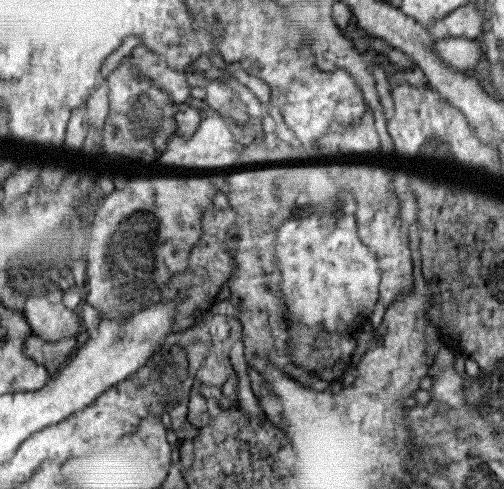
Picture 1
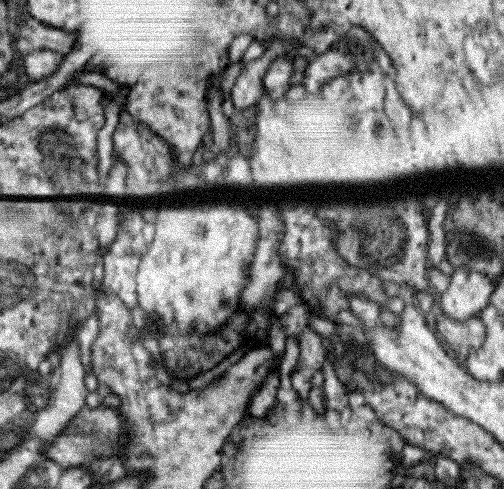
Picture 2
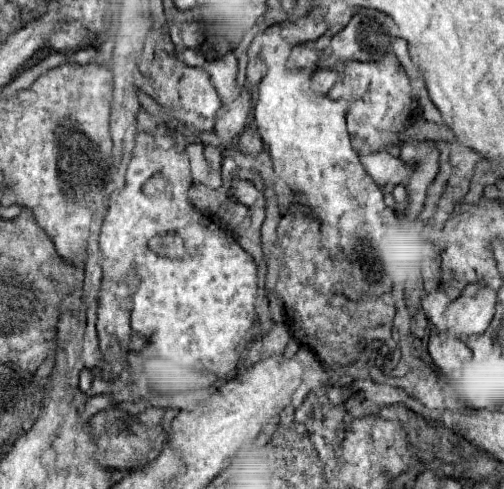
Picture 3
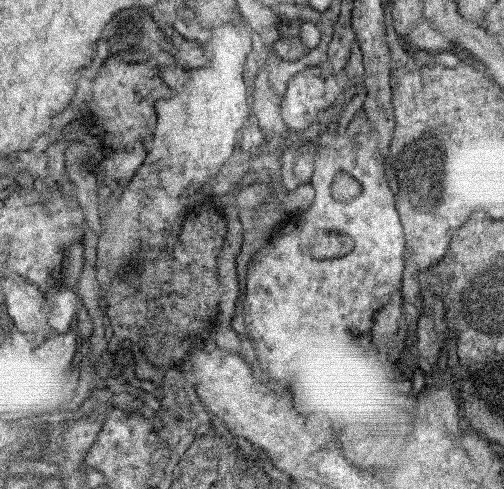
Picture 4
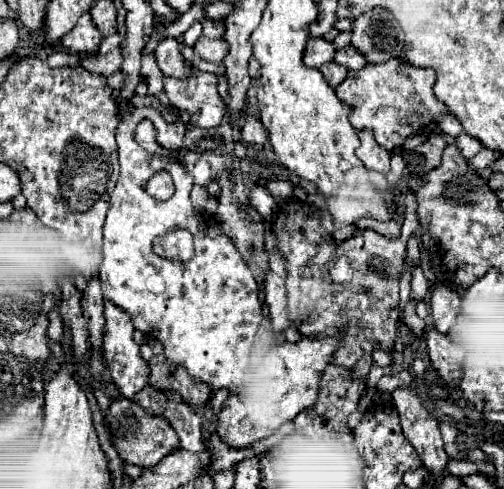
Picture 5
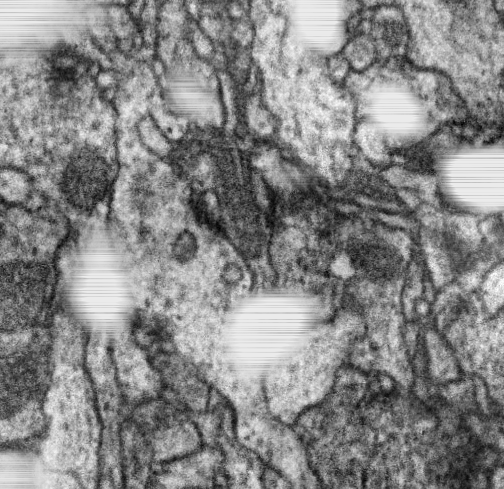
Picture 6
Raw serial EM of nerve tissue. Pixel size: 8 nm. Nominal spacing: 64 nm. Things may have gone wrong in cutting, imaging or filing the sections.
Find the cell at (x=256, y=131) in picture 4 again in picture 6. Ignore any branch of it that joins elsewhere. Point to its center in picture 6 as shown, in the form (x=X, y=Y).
(x=262, y=124)

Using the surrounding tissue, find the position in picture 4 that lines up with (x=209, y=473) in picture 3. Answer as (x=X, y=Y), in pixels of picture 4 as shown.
(x=294, y=473)

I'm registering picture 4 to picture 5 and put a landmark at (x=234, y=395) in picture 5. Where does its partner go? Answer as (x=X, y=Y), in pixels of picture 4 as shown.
(x=269, y=395)

